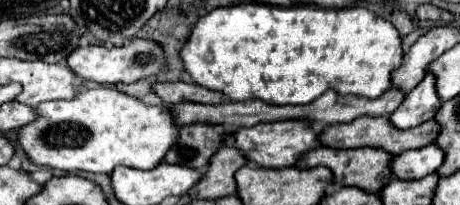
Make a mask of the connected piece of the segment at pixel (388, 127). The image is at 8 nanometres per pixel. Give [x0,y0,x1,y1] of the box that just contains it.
[319,116,439,154]

